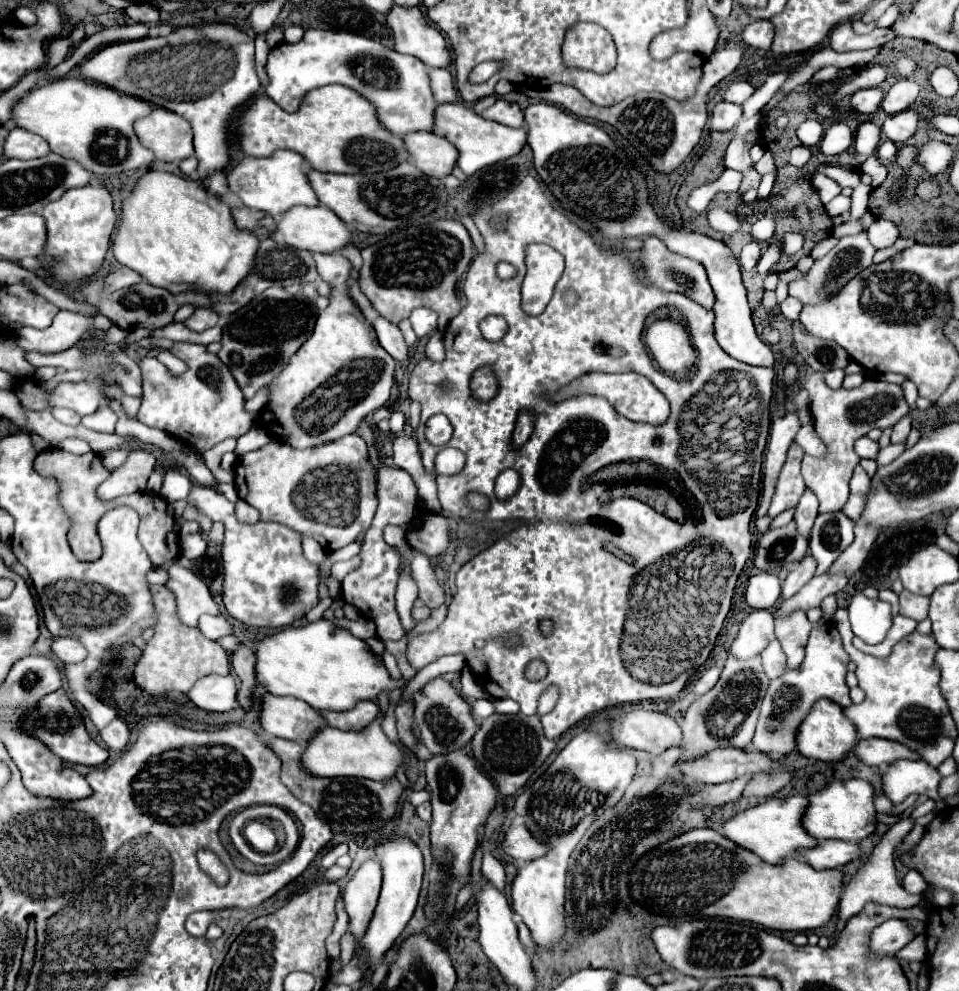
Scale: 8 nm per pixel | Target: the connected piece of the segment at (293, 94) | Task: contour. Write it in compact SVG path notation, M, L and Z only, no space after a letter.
M311 28L305 30L301 42L283 42L269 52L267 74L271 82L265 88L265 94L285 108L285 112L295 112L309 90L327 84L343 84L359 94L365 94L365 98L377 106L377 114L387 130L393 130L397 136L405 136L409 132L433 130L437 102L433 98L429 70L431 68L421 60L389 50L373 38L353 32Z

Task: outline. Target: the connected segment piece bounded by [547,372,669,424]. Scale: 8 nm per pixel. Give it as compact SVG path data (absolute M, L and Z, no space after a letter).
M591 372L591 374L583 374L581 378L577 378L575 382L567 384L563 390L549 392L547 398L549 402L563 402L567 398L573 396L581 396L581 394L597 394L609 400L609 404L625 418L635 420L635 422L649 422L649 424L663 424L669 418L669 402L665 398L665 394L661 394L661 390L649 382L649 378L637 374L637 372L625 372L625 374L603 374L603 372Z

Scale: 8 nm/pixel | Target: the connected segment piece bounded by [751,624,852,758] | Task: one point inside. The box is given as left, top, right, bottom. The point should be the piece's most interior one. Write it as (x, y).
(789, 698)

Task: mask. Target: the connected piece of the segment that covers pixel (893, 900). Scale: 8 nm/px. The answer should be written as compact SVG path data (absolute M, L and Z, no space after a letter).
M911 816L907 818L901 818L897 824L893 824L887 834L883 836L883 840L875 846L873 854L869 856L869 860L857 870L857 874L849 880L849 884L845 886L845 892L843 892L843 898L839 902L839 918L851 918L855 914L859 914L863 910L865 904L873 902L873 904L887 904L887 906L897 906L897 908L913 908L921 902L919 896L915 894L909 894L903 890L903 886L897 884L897 874L895 874L895 864L893 864L893 854L895 854L895 848L901 844L901 840L913 830L915 826L915 820Z

